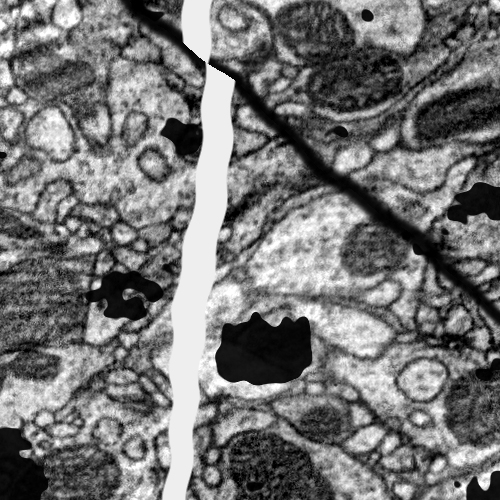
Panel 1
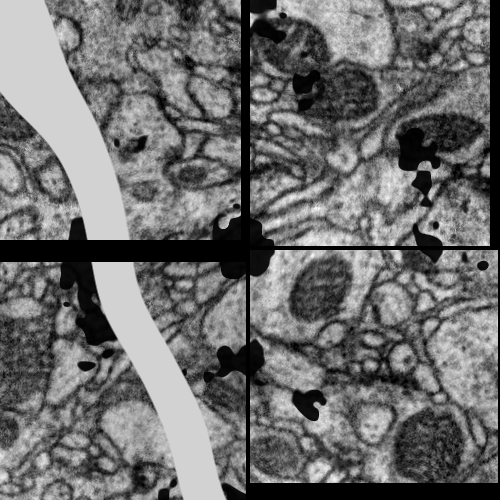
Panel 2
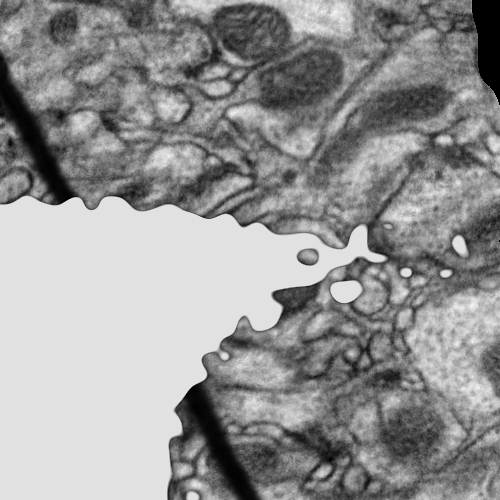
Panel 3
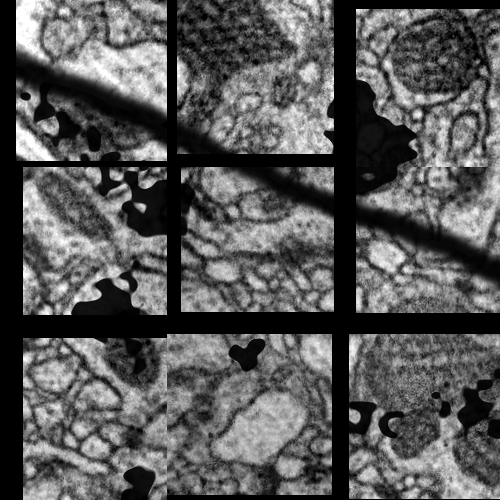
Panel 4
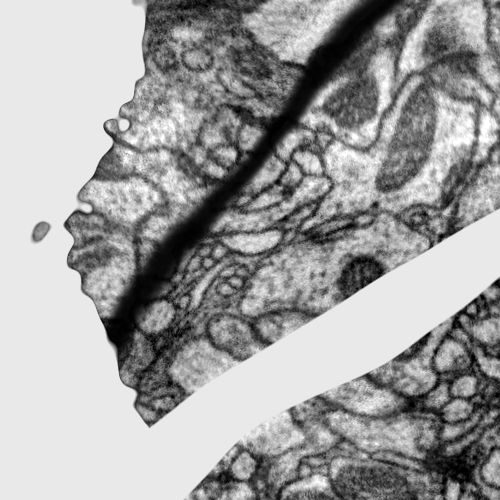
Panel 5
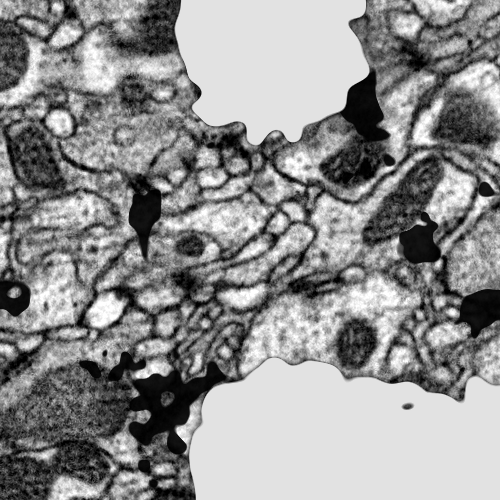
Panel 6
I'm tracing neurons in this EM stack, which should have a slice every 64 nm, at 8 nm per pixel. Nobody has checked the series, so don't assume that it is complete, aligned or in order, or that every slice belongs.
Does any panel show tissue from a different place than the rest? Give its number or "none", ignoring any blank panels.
none

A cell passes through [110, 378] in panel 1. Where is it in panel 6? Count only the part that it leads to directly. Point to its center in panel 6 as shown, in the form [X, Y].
[167, 469]

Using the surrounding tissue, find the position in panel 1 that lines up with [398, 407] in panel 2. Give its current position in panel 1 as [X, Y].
[453, 368]

